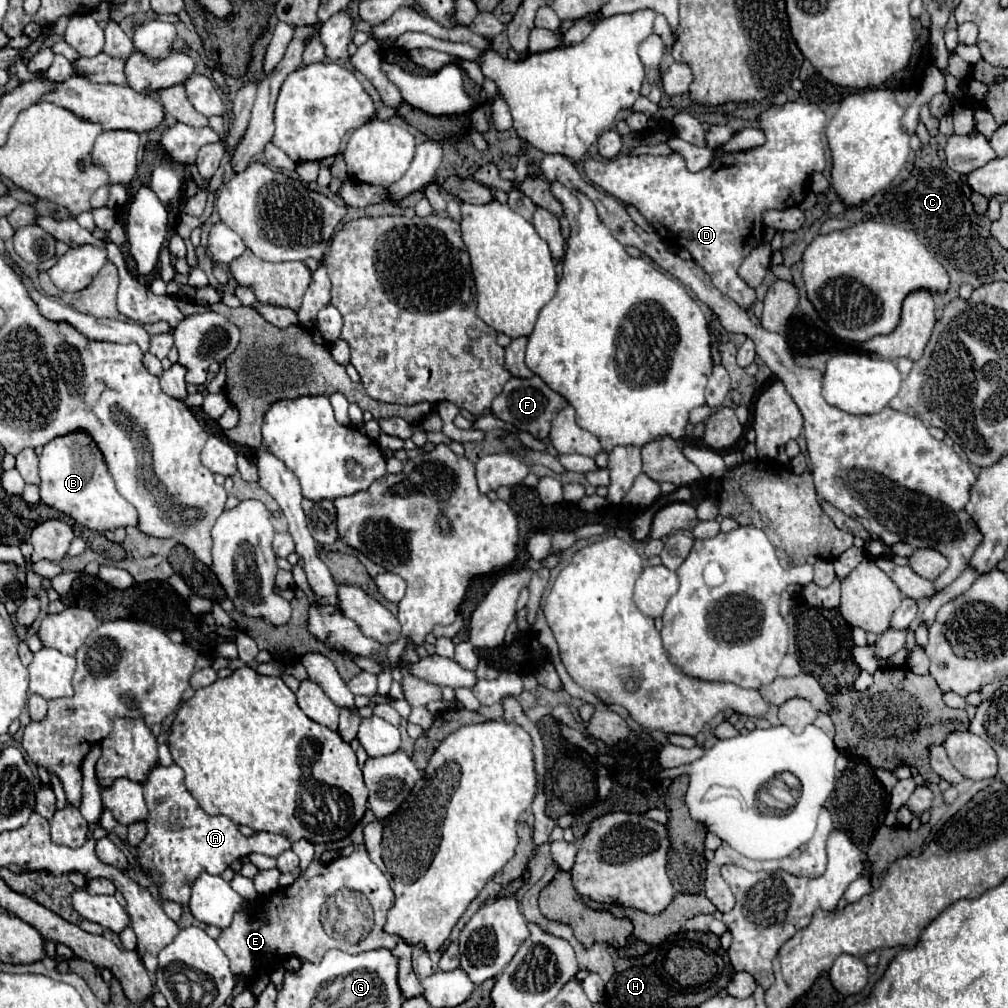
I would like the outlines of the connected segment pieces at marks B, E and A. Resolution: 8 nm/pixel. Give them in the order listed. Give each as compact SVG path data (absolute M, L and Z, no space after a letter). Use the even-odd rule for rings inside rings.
M77 432L51 440L39 458L39 478L43 504L65 512L79 526L95 532L137 526L137 510L115 490L103 456L87 434Z
M355 848L351 852L351 856L341 856L337 860L331 860L329 864L315 858L291 886L277 888L271 894L263 894L261 900L251 902L249 908L239 910L235 914L231 926L221 930L217 944L231 960L233 976L241 978L245 982L251 982L259 968L273 970L277 964L281 964L281 960L291 958L291 956L299 958L301 962L317 964L317 962L321 962L325 952L331 948L343 950L347 954L379 950L381 946L385 946L387 950L393 950L397 946L399 938L391 936L383 930L385 918L387 918L387 912L391 906L393 906L393 890L389 886L389 880L369 860L365 850ZM341 888L361 892L373 908L373 926L367 934L361 932L359 940L357 940L357 932L355 932L357 930L355 922L351 924L351 930L347 930L347 938L341 938L341 940L327 936L321 926L321 920L319 920L321 906L333 892L337 892Z
M177 764L157 766L149 780L145 782L145 802L149 808L147 836L139 844L139 864L141 870L153 878L161 888L161 902L173 900L177 904L187 904L191 896L191 884L199 872L207 870L211 874L223 874L235 860L241 860L253 852L265 856L279 856L291 848L291 842L281 834L255 832L253 836L243 836L227 816L209 816L189 794L183 782L183 770Z

